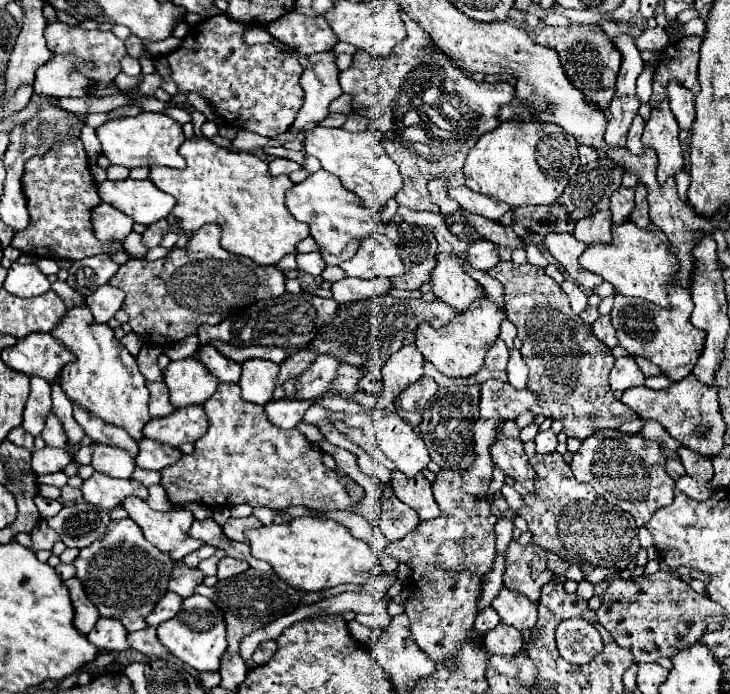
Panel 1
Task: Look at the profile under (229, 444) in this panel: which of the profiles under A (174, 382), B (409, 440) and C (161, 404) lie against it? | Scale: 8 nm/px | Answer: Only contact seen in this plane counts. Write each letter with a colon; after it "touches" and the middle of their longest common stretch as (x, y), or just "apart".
A: touches (211, 374)
B: apart
C: apart

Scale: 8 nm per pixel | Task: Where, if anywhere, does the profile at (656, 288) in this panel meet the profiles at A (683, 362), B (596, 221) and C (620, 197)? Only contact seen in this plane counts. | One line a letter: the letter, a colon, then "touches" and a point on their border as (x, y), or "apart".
A: touches (649, 301)
B: touches (604, 244)
C: touches (620, 222)

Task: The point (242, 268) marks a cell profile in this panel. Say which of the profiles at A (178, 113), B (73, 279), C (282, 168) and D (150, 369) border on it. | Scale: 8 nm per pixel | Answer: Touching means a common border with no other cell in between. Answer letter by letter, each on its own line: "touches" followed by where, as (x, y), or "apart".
A: apart
B: touches (114, 274)
C: apart
D: touches (154, 345)

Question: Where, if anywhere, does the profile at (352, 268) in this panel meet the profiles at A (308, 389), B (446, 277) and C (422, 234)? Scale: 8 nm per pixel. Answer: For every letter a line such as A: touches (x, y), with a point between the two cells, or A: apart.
A: apart
B: apart
C: touches (401, 262)

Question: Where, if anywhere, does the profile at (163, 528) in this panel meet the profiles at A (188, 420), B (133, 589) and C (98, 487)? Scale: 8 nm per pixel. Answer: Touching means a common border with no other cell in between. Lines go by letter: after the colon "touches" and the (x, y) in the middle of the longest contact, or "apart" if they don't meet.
A: apart
B: touches (149, 541)
C: touches (133, 496)

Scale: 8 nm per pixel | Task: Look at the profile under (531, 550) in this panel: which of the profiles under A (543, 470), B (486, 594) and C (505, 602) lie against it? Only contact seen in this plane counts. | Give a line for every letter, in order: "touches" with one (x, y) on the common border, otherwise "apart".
A: touches (541, 546)
B: touches (503, 571)
C: touches (520, 593)

